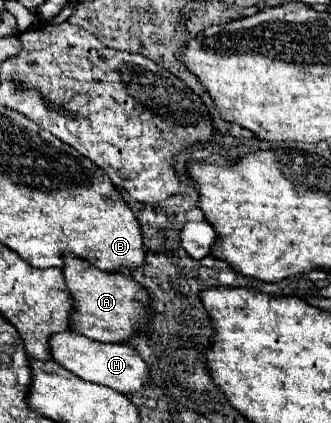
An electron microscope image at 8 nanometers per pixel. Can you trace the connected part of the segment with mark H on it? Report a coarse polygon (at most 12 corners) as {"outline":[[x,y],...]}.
{"outline":[[69,330],[51,336],[55,362],[87,382],[135,394],[149,366],[129,344]]}

